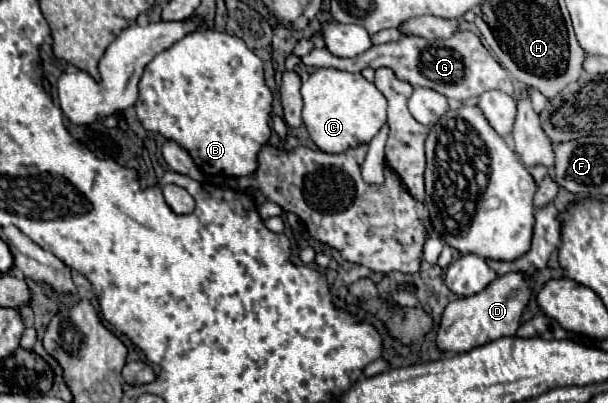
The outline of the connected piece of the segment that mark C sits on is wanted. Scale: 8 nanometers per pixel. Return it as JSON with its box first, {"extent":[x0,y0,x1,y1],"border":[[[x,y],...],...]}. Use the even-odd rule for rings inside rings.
{"extent":[301,69,387,153],"border":[[[317,69],[303,83],[301,95],[305,101],[303,123],[313,143],[323,153],[343,153],[345,149],[353,147],[353,141],[355,145],[371,143],[371,139],[387,123],[385,97],[361,73],[349,73],[339,69]]]}

